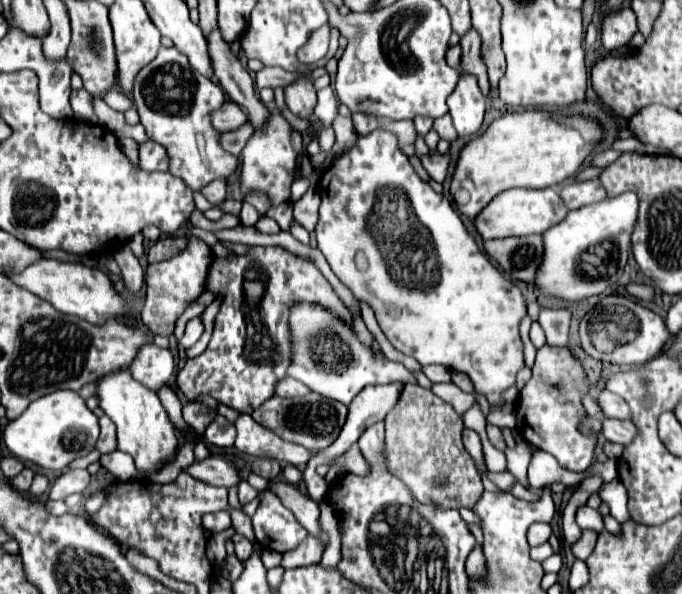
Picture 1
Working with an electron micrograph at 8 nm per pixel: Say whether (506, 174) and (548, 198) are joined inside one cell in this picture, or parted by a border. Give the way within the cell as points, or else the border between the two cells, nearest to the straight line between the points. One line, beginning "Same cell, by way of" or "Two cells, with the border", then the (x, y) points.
Two cells, with the border (485, 208), (487, 204), (491, 203), (491, 200), (495, 199), (495, 196), (498, 196), (501, 192), (510, 191), (510, 189), (557, 188)

